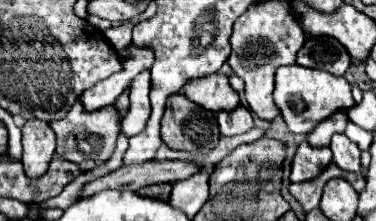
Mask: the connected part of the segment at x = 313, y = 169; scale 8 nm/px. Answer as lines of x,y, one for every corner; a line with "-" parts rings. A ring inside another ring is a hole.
302,142
298,146
294,162
292,162
290,180
292,182
312,180
318,174
322,174
330,162
332,162
332,150
328,146
318,148
318,146
312,146
308,142

